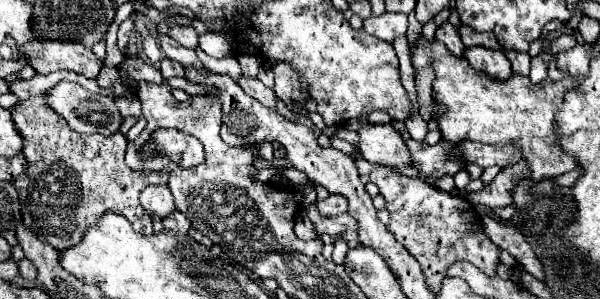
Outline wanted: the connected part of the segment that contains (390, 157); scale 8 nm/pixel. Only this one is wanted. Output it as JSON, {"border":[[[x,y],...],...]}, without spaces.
{"border":[[[366,124],[358,130],[360,154],[384,166],[410,166],[410,152],[392,124]]]}

